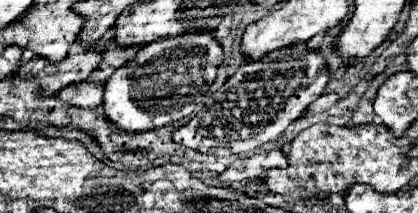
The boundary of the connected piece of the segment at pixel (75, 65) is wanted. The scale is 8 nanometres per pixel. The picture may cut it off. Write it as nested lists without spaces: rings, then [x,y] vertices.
[[[76,41],[64,61],[52,63],[44,61],[44,57],[34,57],[20,65],[16,77],[36,77],[40,81],[42,93],[54,95],[64,85],[84,81],[100,65],[102,57],[102,51],[98,51],[94,45],[86,47],[82,41]]]

